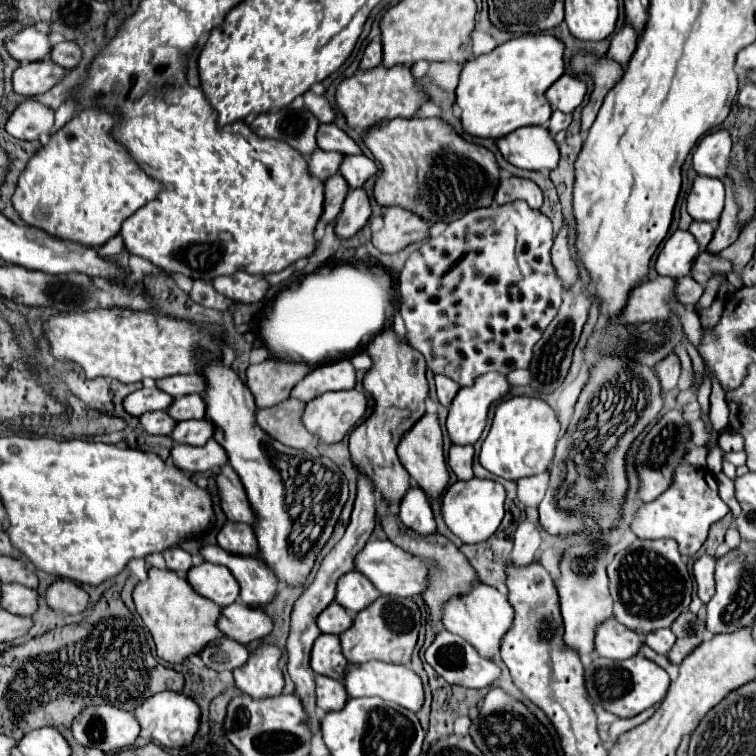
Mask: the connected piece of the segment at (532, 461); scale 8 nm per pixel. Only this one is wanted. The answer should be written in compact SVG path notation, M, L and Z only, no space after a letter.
M513 396L497 404L491 430L481 446L479 462L491 474L505 480L519 480L525 476L535 476L547 470L553 460L555 442L559 436L559 422L553 408L535 396Z

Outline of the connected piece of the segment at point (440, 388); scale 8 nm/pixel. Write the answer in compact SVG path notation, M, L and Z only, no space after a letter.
M441 374L435 376L435 384L437 384L437 398L439 398L439 402L441 402L443 406L449 406L449 404L453 402L455 394L457 394L459 388L461 388L461 386L455 384L451 378L441 376Z

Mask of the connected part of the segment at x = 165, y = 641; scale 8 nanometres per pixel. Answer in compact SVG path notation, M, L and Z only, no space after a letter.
M149 568L149 576L145 582L139 582L133 590L133 600L139 616L143 618L145 626L149 628L155 646L157 656L165 662L183 662L189 654L197 654L203 650L211 640L223 636L215 622L221 614L221 606L215 602L199 596L185 578L177 576L171 570L159 570Z

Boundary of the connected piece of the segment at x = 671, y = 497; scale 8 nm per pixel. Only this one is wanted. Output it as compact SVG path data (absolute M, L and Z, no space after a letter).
M677 466L671 486L653 502L643 504L633 522L631 528L639 538L673 538L679 544L679 552L683 556L693 556L705 542L709 526L717 520L721 520L729 506L719 498L717 494L717 482L713 474L709 472L709 484L705 480L707 470L705 468L689 468L689 466Z

